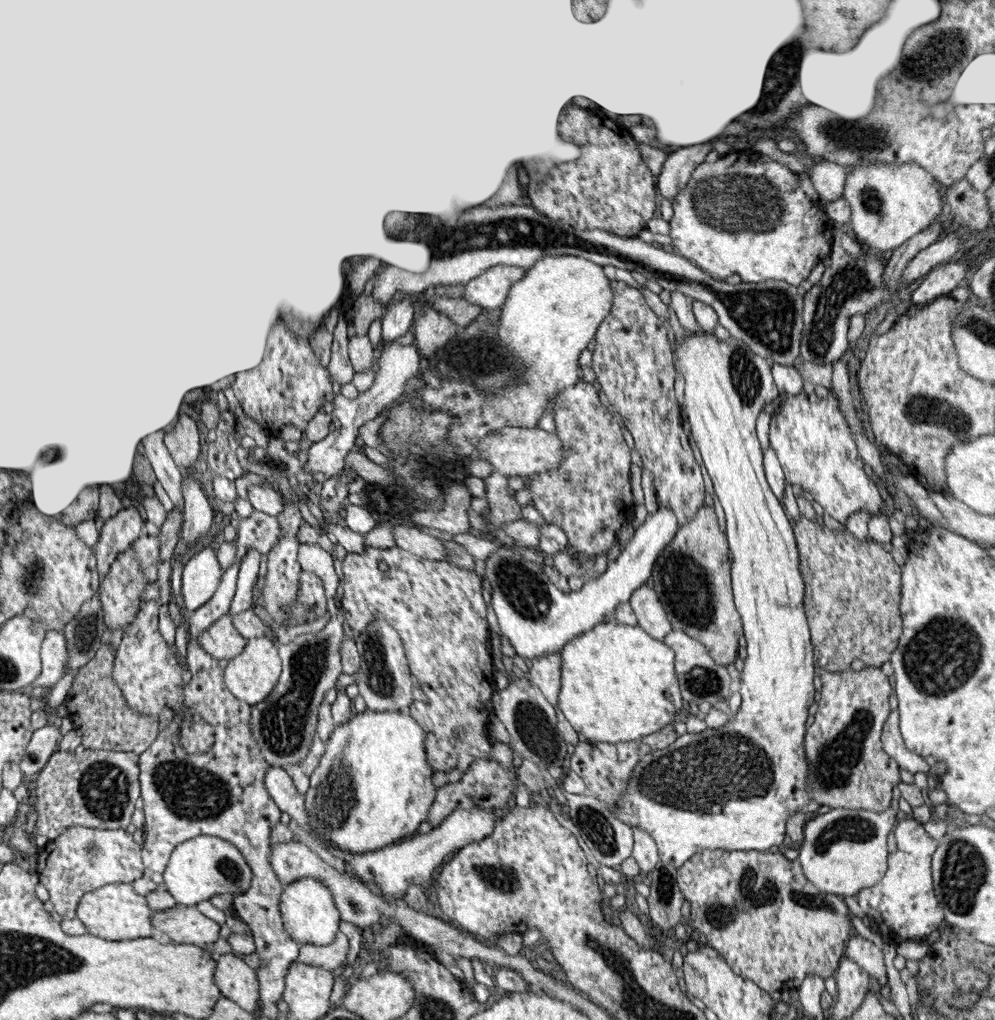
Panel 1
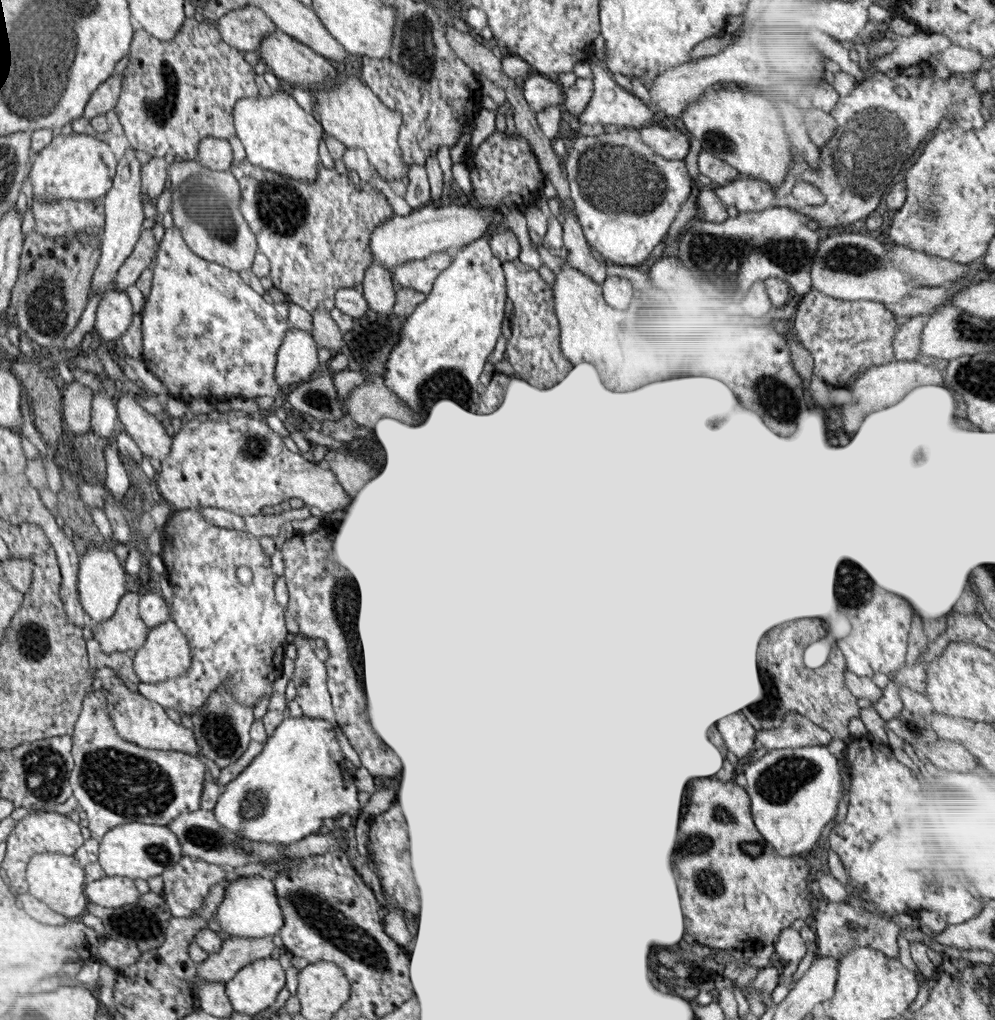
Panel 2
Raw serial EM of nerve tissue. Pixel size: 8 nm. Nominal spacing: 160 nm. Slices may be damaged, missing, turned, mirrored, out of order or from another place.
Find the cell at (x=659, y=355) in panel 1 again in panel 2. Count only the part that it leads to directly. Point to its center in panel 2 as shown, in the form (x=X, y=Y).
(x=535, y=350)

